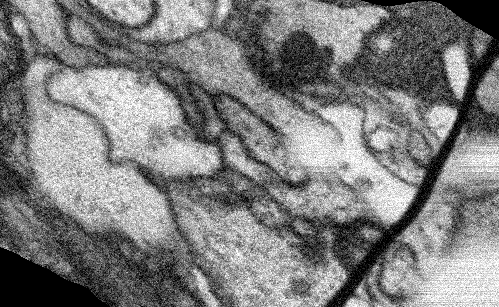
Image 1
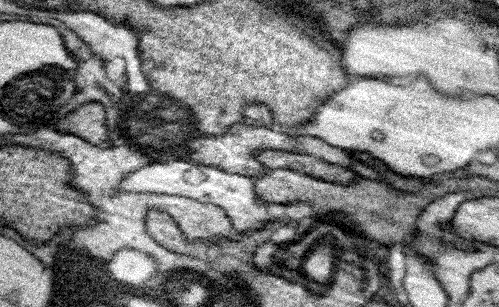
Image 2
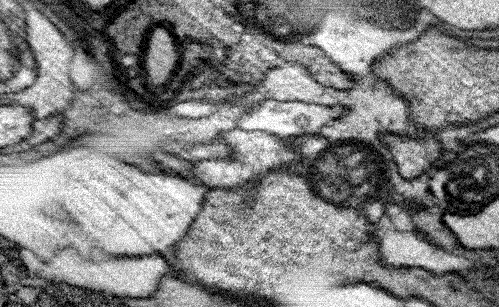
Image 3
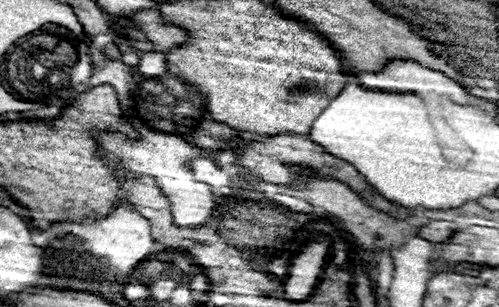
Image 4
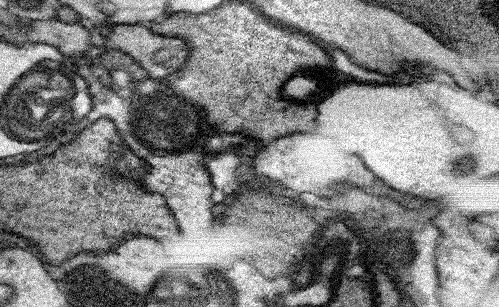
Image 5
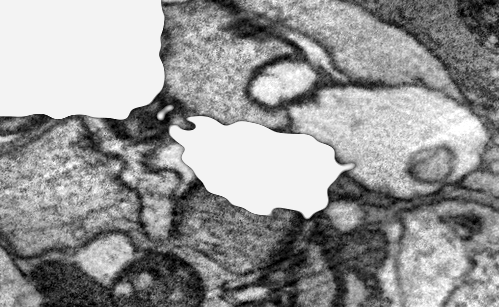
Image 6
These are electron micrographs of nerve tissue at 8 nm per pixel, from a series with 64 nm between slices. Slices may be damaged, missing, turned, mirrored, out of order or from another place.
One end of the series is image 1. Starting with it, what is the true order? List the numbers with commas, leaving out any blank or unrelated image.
1, 2, 3, 4, 5, 6

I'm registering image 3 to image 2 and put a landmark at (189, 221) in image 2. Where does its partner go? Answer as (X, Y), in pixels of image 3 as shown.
(299, 75)

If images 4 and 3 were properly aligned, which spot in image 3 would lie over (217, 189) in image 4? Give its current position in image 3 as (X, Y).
(273, 106)

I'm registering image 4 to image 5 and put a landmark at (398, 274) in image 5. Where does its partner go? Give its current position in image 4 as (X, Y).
(380, 278)

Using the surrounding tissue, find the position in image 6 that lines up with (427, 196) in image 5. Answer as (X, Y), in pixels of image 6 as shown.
(394, 196)

